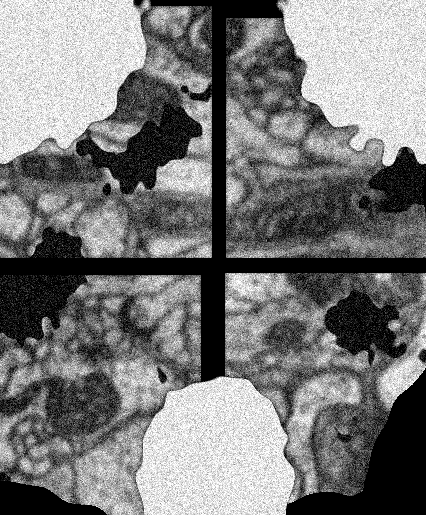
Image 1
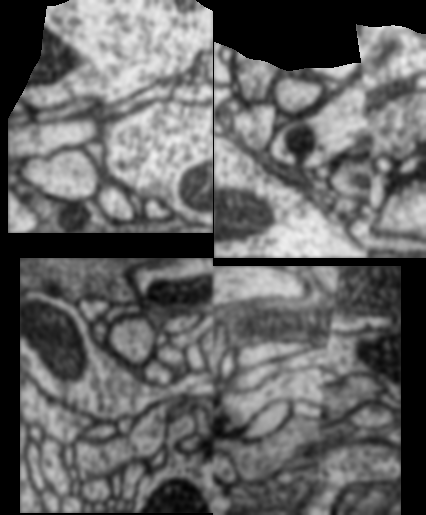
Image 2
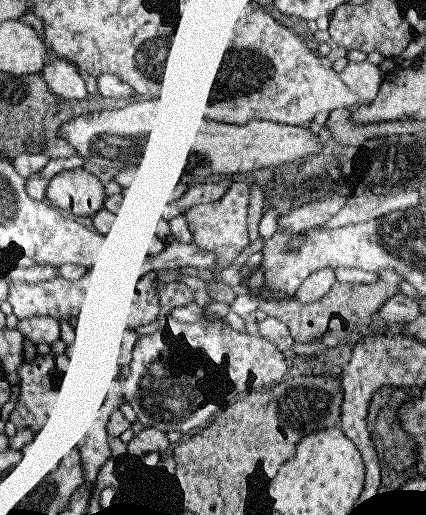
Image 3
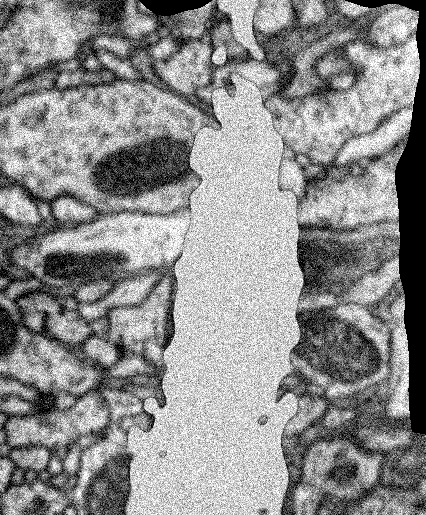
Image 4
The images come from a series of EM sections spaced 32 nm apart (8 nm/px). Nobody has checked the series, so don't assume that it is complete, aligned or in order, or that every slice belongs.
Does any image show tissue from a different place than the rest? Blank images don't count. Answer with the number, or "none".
none

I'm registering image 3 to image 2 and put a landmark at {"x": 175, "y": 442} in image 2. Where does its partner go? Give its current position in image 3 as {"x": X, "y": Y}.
{"x": 173, "y": 311}

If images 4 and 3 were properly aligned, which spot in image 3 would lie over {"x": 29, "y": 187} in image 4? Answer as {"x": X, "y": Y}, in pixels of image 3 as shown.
{"x": 79, "y": 63}

